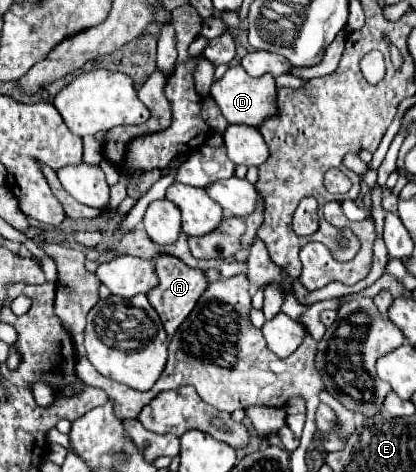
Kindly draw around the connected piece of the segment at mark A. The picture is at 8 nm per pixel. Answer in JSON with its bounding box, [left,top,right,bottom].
[146,253,208,337]

